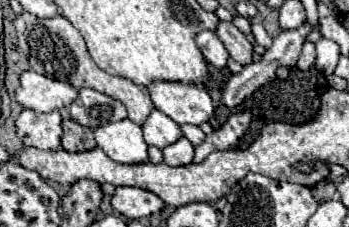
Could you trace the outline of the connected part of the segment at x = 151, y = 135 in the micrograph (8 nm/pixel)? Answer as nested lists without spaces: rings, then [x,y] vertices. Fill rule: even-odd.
[[[157,108],[151,112],[147,122],[143,124],[143,134],[145,134],[145,142],[149,146],[157,146],[161,150],[183,136],[179,124],[173,122],[167,114],[163,114]]]

